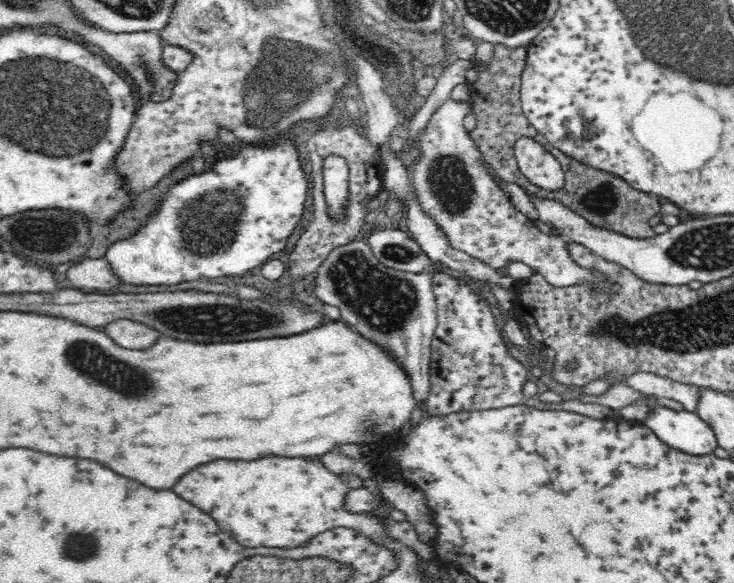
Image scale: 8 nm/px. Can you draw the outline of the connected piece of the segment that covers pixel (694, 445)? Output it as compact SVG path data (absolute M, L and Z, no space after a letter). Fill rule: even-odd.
M656 404L641 424L646 425L665 445L691 455L710 454L718 446L712 427L699 414L675 411Z

